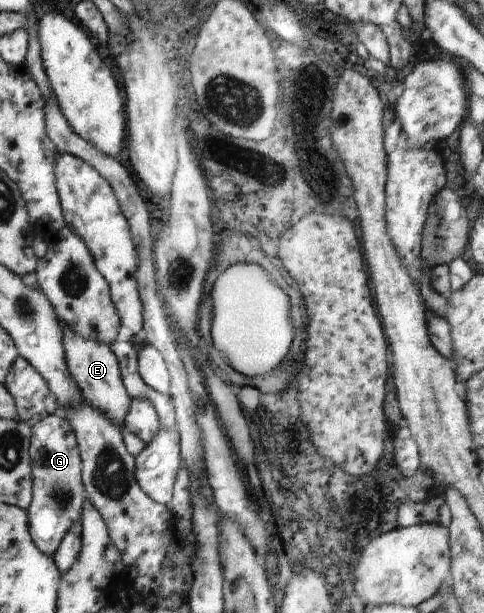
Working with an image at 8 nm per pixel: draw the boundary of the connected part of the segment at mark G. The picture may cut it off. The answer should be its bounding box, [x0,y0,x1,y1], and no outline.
[26,413,87,558]

